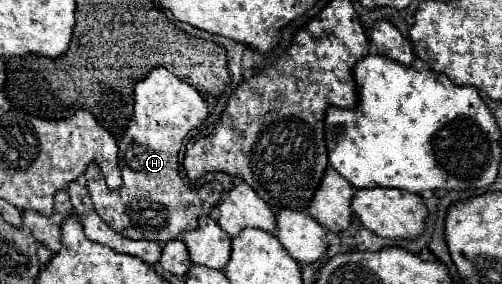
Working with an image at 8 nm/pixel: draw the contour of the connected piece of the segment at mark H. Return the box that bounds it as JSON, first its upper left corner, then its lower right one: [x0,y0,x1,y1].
[85,67,221,241]

